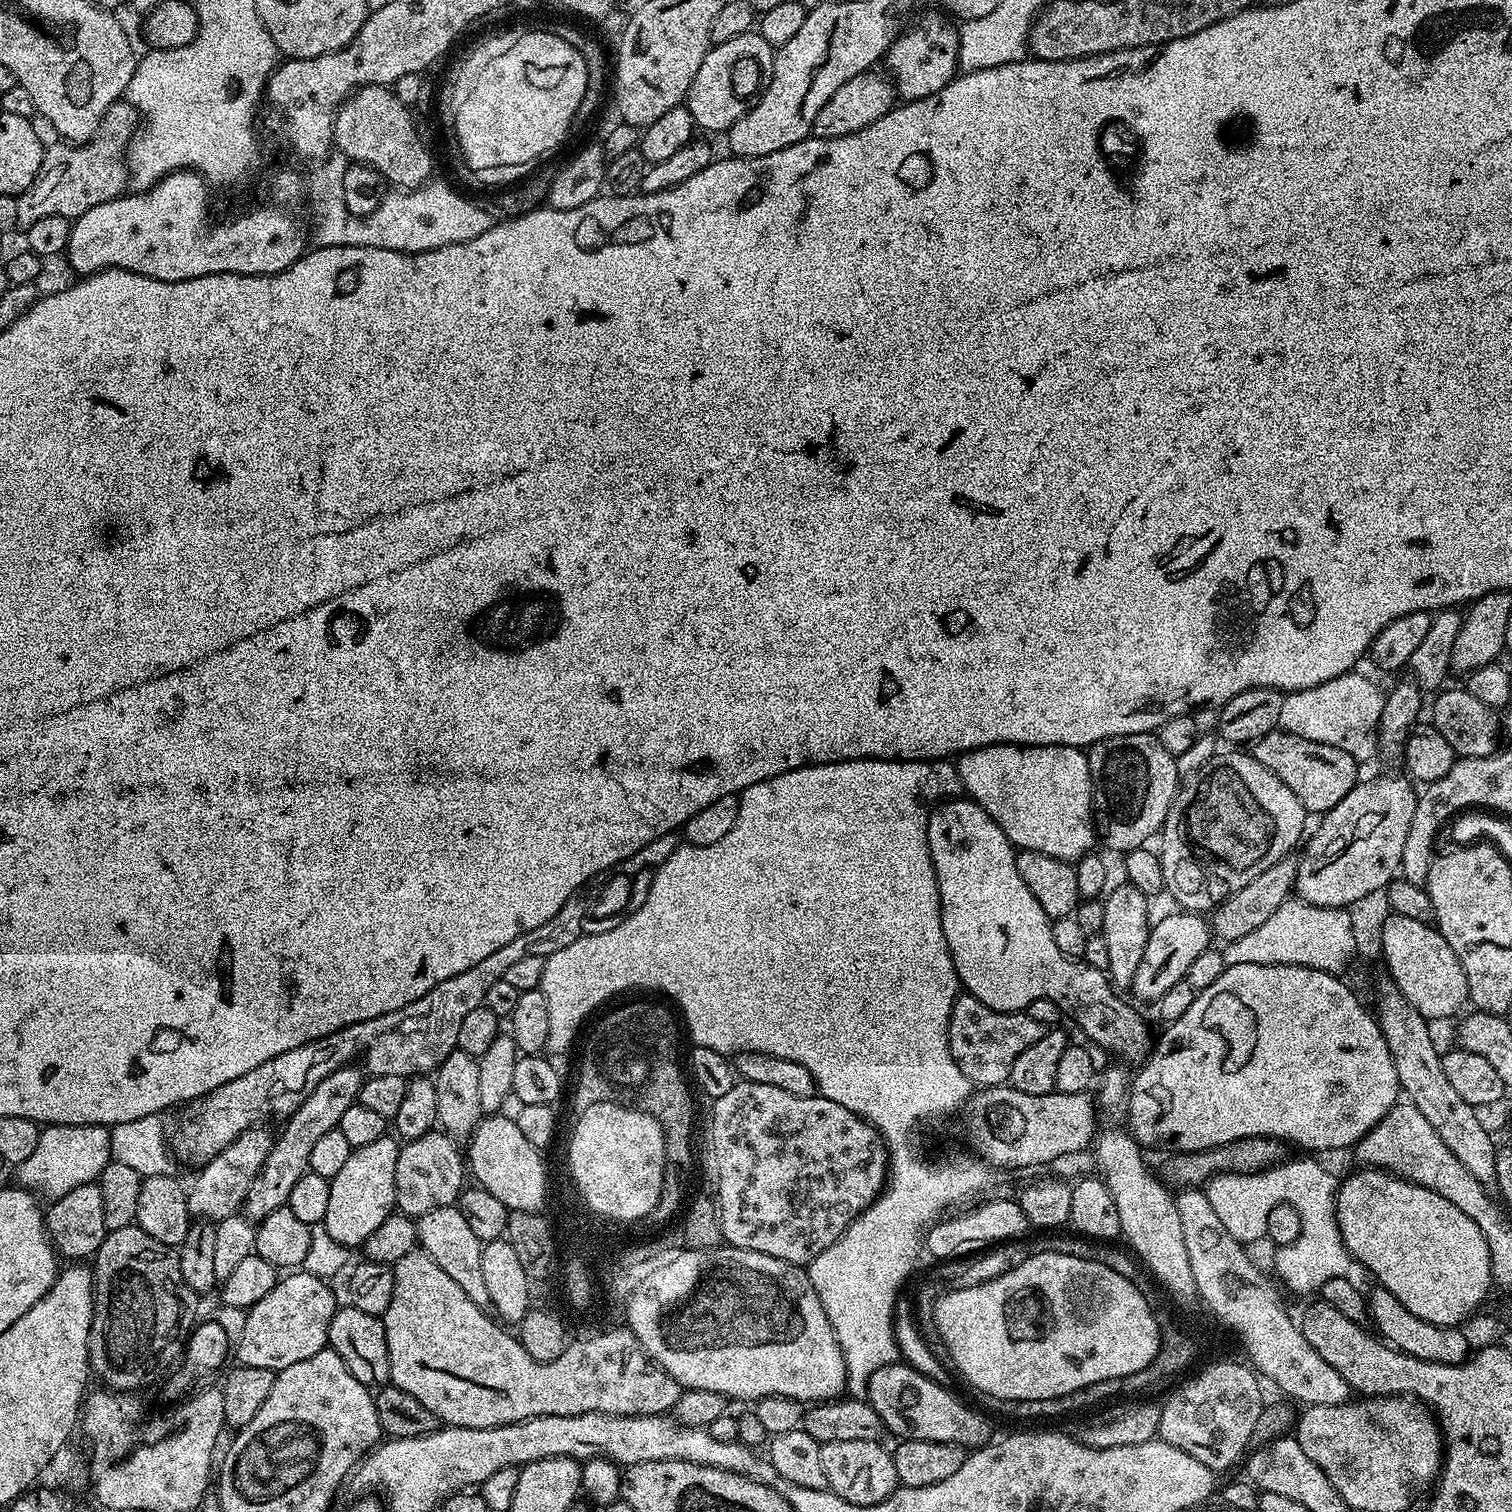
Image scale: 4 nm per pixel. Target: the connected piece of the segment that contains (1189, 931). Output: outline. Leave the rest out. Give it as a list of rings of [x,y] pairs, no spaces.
[[[1187,910],[1175,911],[1149,927],[1146,951],[1142,954],[1142,962],[1138,962],[1130,989],[1131,995],[1136,995],[1140,1000],[1154,1002],[1162,998],[1174,982],[1187,977],[1190,965],[1198,959],[1198,954],[1205,952],[1213,943],[1214,933],[1203,915]]]

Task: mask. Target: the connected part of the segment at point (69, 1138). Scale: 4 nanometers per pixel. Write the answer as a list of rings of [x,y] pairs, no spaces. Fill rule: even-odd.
[[[54,1124],[50,1130],[44,1130],[40,1133],[38,1150],[26,1158],[15,1169],[19,1187],[27,1188],[33,1194],[39,1194],[41,1197],[48,1196],[52,1200],[62,1198],[62,1194],[70,1194],[70,1190],[76,1189],[83,1184],[91,1184],[99,1179],[102,1170],[112,1160],[111,1156],[111,1134],[103,1124]]]

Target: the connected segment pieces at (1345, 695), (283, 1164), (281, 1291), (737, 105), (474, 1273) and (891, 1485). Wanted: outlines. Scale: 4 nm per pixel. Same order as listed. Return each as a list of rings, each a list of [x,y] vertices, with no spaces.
[[[1353,670],[1338,678],[1330,678],[1330,682],[1322,682],[1318,686],[1310,686],[1306,690],[1287,693],[1282,702],[1282,718],[1280,728],[1290,734],[1298,734],[1298,738],[1310,738],[1310,742],[1322,742],[1326,746],[1338,746],[1358,762],[1364,762],[1377,755],[1376,731],[1382,718],[1382,706],[1386,695],[1385,689],[1379,688],[1368,676],[1359,676]]]
[[[344,1065],[327,1075],[314,1088],[314,1091],[299,1106],[298,1110],[285,1119],[282,1132],[275,1137],[273,1146],[258,1170],[257,1176],[250,1184],[249,1192],[243,1203],[242,1212],[249,1220],[259,1222],[266,1218],[266,1214],[274,1214],[274,1210],[285,1207],[290,1198],[290,1190],[298,1183],[298,1178],[310,1169],[310,1153],[314,1150],[315,1143],[328,1134],[330,1130],[339,1127],[343,1114],[350,1108],[360,1095],[364,1081],[363,1071],[355,1065]]]
[[[292,1270],[285,1278],[277,1279],[274,1290],[262,1298],[254,1307],[247,1309],[245,1329],[242,1330],[241,1340],[234,1349],[235,1359],[243,1366],[258,1366],[277,1373],[281,1368],[294,1366],[294,1362],[302,1362],[302,1358],[310,1358],[318,1354],[328,1343],[330,1322],[338,1307],[336,1296],[327,1279],[320,1279],[312,1273],[303,1270]]]
[[[756,30],[730,38],[730,42],[712,44],[706,58],[702,58],[702,66],[698,66],[698,74],[694,74],[686,97],[693,125],[708,132],[727,133],[728,128],[742,118],[742,114],[756,103],[764,91],[772,76],[773,59],[772,45]]]
[[[459,1207],[430,1210],[430,1214],[415,1217],[415,1222],[416,1239],[423,1252],[431,1260],[438,1262],[438,1266],[442,1266],[442,1270],[446,1270],[446,1274],[450,1274],[450,1278],[454,1278],[454,1282],[458,1282],[458,1286],[462,1286],[462,1290],[470,1294],[479,1308],[491,1309],[490,1294],[486,1291],[486,1282],[482,1278],[482,1242],[470,1230]]]
[[[871,1440],[870,1442],[826,1442],[821,1444],[822,1470],[826,1470],[826,1482],[831,1492],[838,1494],[838,1498],[842,1498],[846,1502],[854,1502],[858,1506],[874,1506],[896,1491],[898,1481],[894,1470],[894,1458],[891,1451],[887,1447],[884,1449],[882,1445],[883,1443],[880,1440]]]

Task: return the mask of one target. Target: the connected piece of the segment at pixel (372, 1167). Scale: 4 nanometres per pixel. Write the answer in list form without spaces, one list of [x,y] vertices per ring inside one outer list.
[[[386,1134],[378,1138],[378,1142],[370,1142],[370,1146],[354,1148],[342,1170],[338,1170],[330,1182],[330,1203],[324,1226],[335,1242],[348,1249],[356,1250],[363,1246],[370,1234],[374,1234],[374,1230],[378,1230],[378,1226],[382,1226],[396,1208],[394,1170],[398,1166],[401,1145],[395,1144],[391,1137]]]

